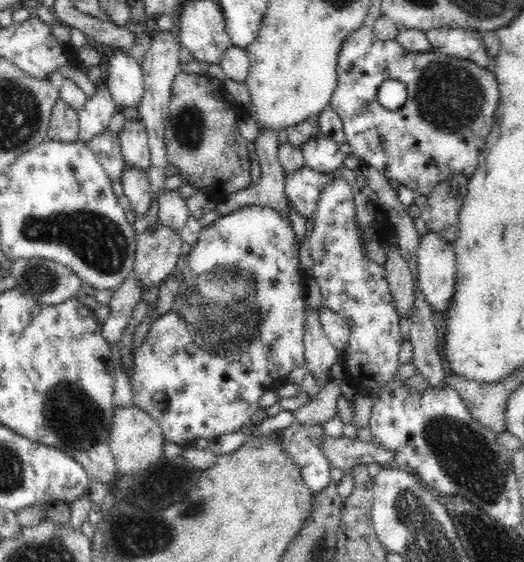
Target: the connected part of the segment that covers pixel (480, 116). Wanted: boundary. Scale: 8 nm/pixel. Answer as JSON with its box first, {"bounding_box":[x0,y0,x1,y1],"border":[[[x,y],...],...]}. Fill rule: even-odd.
{"bounding_box":[330,22,500,196],"border":[[[369,22],[345,37],[337,67],[338,83],[330,107],[340,115],[346,142],[352,149],[351,155],[358,157],[362,165],[378,169],[389,179],[395,179],[423,196],[428,196],[439,182],[448,177],[469,177],[475,173],[500,101],[497,78],[492,70],[445,52],[410,52],[396,39],[381,41],[375,37]],[[388,79],[403,83],[408,93],[405,105],[393,111],[384,109],[377,102],[377,90]]]}

